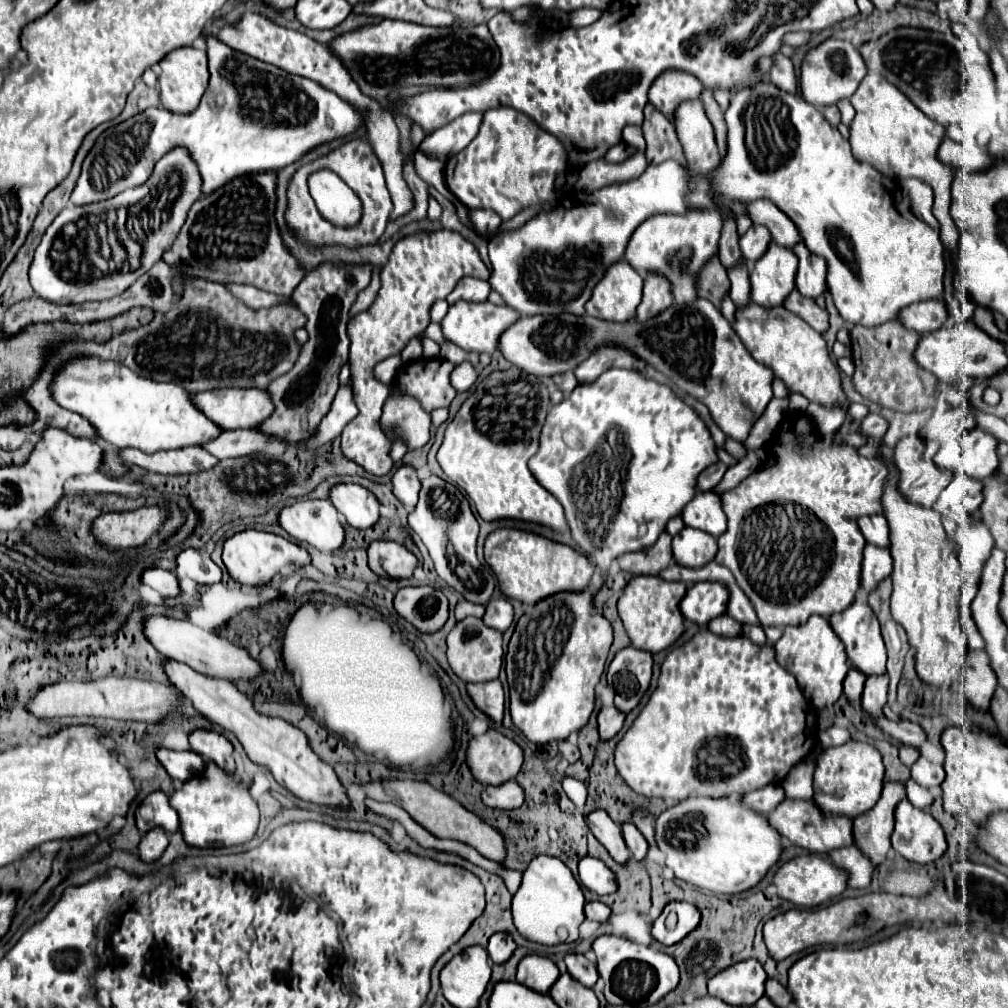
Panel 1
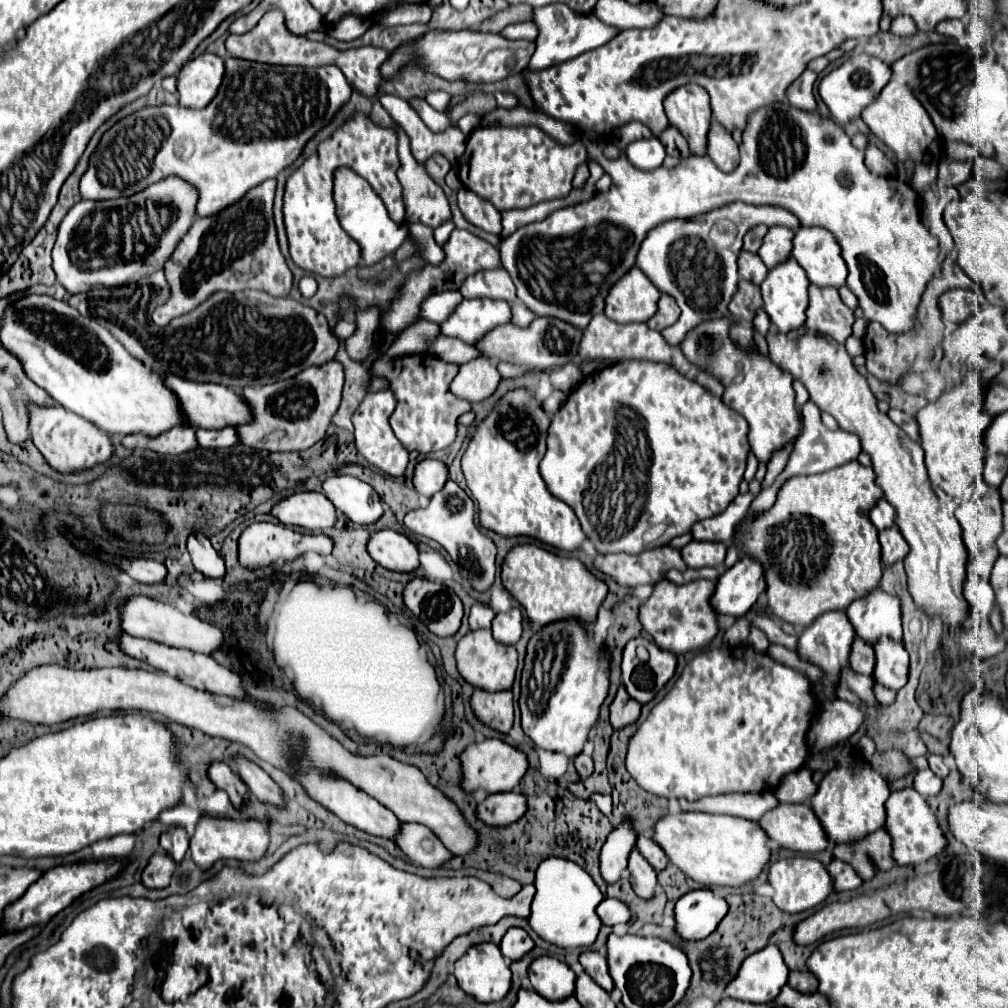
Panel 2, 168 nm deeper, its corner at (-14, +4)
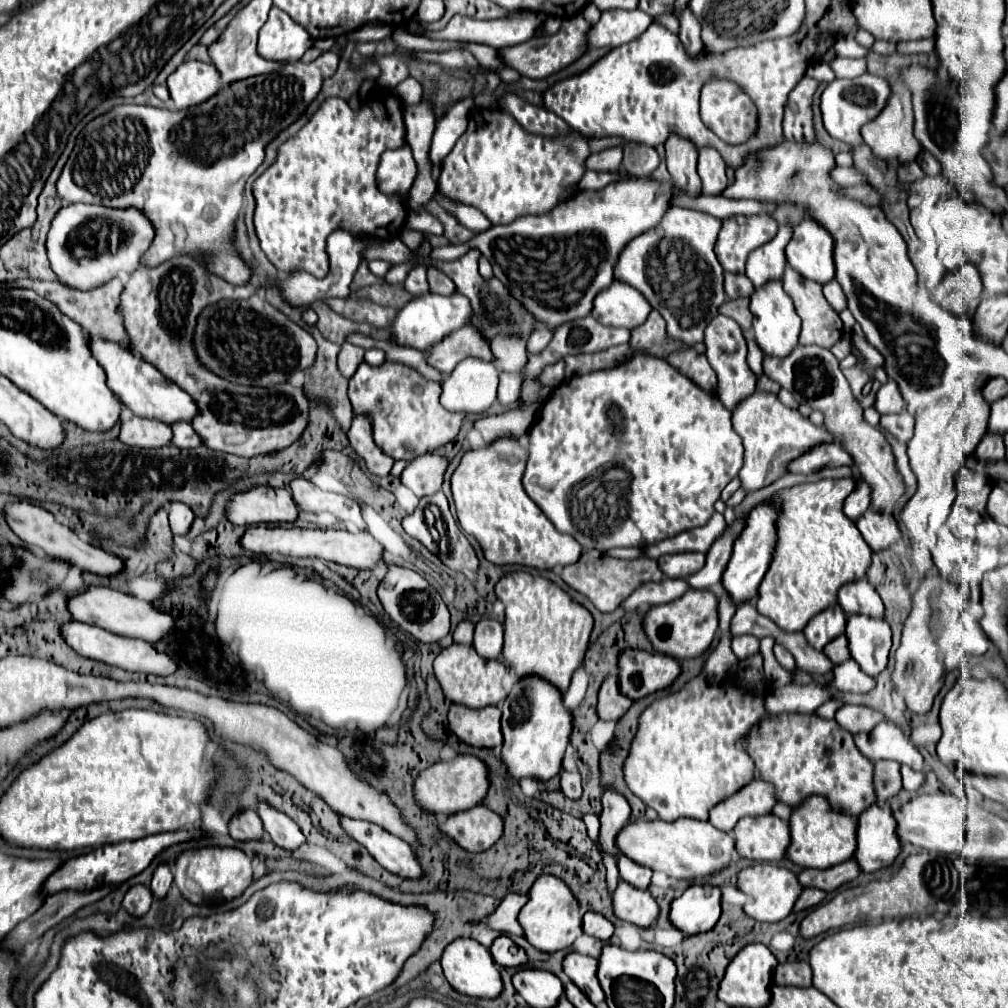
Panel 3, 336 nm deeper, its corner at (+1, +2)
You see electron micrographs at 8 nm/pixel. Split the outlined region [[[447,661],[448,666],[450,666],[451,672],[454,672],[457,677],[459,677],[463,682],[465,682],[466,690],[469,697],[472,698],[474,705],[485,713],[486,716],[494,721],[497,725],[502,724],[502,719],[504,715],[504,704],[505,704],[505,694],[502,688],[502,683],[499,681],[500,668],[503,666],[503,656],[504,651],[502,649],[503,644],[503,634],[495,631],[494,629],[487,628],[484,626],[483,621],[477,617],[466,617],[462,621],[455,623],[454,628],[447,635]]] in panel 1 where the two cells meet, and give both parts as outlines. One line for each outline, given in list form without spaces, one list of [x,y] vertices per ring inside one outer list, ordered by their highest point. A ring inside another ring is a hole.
[[[466,617],[455,623],[447,635],[447,661],[451,672],[454,672],[466,684],[484,683],[498,679],[503,666],[504,651],[502,649],[503,634],[484,626],[477,617]]]
[[[499,679],[484,683],[468,683],[466,690],[474,705],[497,725],[502,724],[505,694]]]

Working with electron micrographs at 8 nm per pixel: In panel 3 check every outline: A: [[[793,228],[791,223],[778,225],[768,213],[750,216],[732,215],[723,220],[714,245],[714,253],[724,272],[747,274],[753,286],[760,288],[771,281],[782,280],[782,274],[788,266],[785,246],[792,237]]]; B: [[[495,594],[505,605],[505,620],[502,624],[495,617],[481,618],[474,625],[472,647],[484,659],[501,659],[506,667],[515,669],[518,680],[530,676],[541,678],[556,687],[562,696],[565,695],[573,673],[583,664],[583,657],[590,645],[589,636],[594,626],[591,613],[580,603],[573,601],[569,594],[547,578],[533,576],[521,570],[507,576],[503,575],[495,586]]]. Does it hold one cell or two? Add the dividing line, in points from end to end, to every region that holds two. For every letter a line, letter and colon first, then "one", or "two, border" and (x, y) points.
A: two, border (778, 225), (776, 233), (747, 256), (745, 261), (746, 273)
B: two, border (502, 624), (503, 643), (501, 658)

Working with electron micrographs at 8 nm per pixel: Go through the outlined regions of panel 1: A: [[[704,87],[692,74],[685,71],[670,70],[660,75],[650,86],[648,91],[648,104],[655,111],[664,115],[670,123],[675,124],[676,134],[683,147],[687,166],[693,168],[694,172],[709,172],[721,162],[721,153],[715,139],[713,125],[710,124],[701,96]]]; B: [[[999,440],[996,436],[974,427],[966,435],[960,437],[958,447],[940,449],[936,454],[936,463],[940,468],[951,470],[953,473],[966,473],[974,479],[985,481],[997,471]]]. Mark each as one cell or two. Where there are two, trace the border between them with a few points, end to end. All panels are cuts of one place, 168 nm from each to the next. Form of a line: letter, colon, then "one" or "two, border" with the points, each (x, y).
A: two, border (700, 100), (684, 101), (676, 109), (674, 114), (675, 123)
B: one

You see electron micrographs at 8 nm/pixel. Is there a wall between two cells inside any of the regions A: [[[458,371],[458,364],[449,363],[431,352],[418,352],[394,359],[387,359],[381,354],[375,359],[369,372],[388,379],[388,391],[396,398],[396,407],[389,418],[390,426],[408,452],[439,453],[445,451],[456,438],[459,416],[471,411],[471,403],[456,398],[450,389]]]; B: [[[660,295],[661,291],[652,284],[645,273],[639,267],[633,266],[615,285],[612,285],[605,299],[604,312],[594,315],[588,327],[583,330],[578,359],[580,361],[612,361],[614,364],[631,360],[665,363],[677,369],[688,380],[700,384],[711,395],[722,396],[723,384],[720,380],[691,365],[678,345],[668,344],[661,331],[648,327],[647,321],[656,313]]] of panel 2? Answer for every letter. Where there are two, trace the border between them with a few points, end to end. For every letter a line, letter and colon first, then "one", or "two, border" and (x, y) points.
A: one
B: two, border (603, 313), (618, 322), (646, 322)

